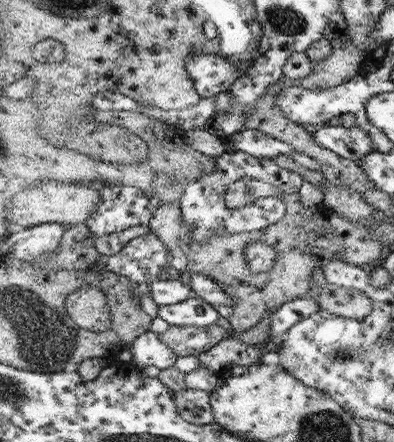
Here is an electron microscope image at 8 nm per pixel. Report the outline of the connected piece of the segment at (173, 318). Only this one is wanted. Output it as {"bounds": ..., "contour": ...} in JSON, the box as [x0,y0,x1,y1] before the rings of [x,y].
{"bounds":[160,297,223,326],"contour":[[[193,297],[180,304],[161,306],[160,317],[171,326],[210,326],[223,323],[218,311],[204,299]]]}

